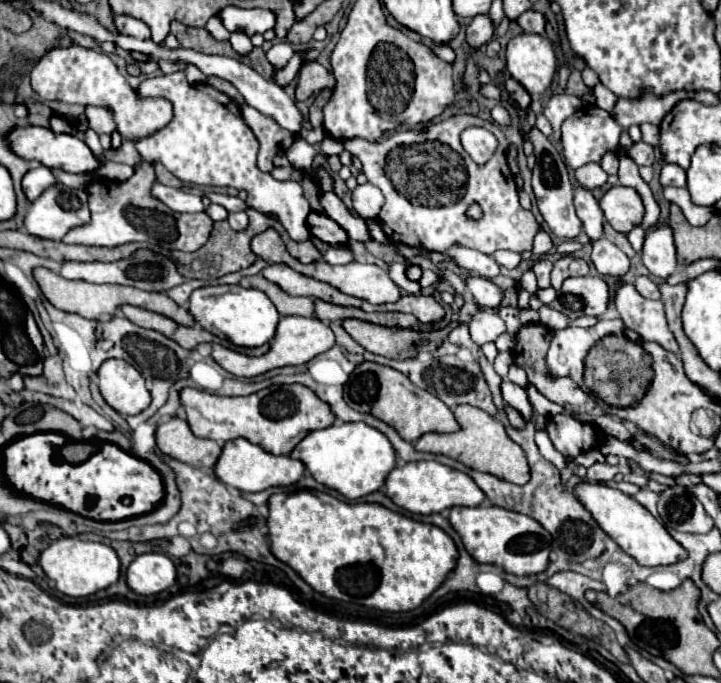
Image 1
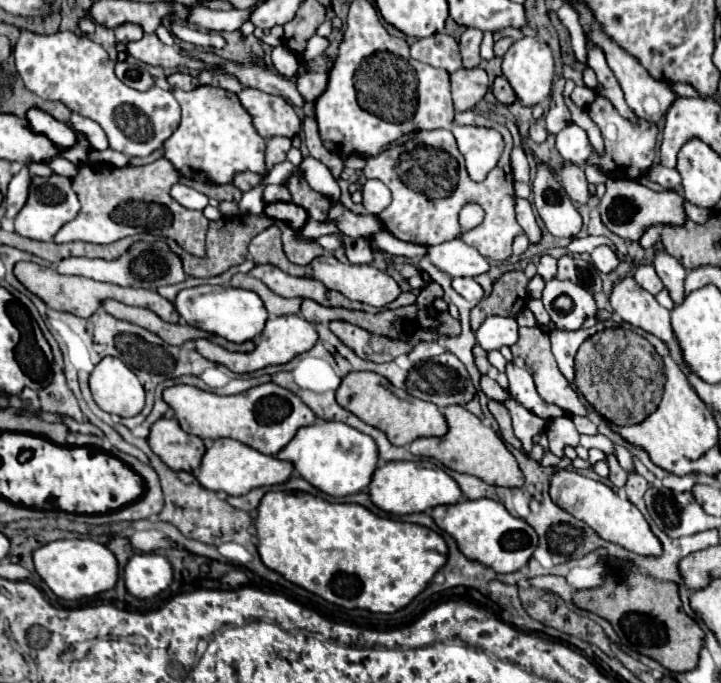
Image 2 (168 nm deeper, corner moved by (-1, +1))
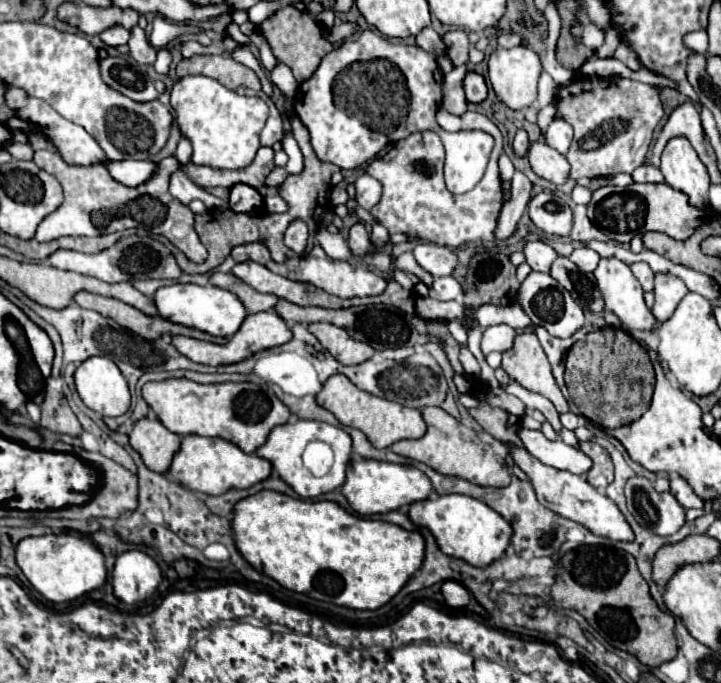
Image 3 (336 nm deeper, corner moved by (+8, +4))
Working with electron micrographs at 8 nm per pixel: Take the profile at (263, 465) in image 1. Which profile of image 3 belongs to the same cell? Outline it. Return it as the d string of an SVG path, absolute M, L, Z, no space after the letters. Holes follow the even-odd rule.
M187 435L181 441L179 453L173 457L169 475L175 477L183 487L207 495L223 495L229 489L247 489L271 475L271 463L255 453L245 453L231 441L221 437Z

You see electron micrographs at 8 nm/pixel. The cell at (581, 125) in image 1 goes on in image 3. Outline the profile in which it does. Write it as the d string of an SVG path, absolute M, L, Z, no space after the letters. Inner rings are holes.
M553 119L553 123L547 127L545 131L545 139L547 139L547 145L553 147L555 151L559 153L567 153L569 147L571 147L571 141L573 141L573 127L563 121L563 119Z

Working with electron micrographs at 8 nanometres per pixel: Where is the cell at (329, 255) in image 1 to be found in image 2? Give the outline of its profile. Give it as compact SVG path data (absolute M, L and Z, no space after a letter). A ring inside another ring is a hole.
M344 238L344 250L352 264L370 264L374 250L366 238Z

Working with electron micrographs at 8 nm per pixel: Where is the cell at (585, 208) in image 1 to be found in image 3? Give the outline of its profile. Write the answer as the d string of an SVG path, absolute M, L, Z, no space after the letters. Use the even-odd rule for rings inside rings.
M533 143L527 155L533 171L539 177L551 181L553 185L563 185L569 179L569 171L571 171L569 161L561 153L553 151L549 145Z

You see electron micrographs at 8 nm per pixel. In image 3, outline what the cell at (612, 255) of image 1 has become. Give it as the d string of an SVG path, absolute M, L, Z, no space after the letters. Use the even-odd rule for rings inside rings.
M581 245L581 247L577 247L577 249L569 255L569 259L573 259L573 263L577 263L577 267L581 267L581 271L589 273L589 271L595 271L595 267L597 267L597 263L599 263L601 257L599 257L597 251Z

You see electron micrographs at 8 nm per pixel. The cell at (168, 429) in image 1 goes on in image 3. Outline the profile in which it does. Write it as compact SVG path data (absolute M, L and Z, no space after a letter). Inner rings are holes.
M145 417L135 423L133 431L129 433L129 443L151 471L165 473L181 447L181 437L167 431L161 421L151 421Z

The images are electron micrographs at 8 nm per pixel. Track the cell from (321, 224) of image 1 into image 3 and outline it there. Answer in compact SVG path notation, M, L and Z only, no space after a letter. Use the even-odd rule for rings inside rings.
M239 183L231 189L229 207L233 211L239 211L239 213L259 215L259 213L263 213L263 197L257 193L257 189Z

